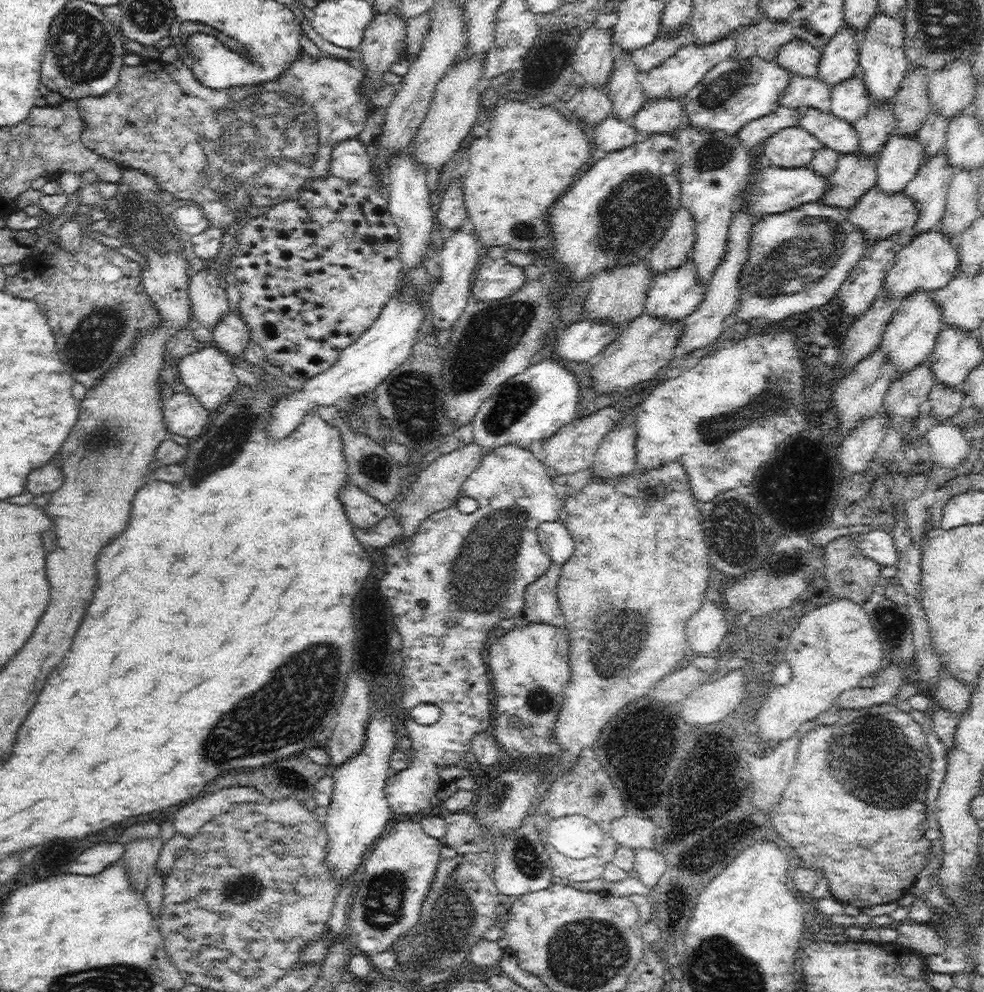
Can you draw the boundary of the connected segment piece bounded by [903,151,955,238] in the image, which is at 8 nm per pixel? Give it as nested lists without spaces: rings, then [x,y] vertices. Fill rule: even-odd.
[[[945,151],[938,152],[925,158],[916,177],[905,187],[904,195],[918,205],[913,238],[941,226],[954,170]]]

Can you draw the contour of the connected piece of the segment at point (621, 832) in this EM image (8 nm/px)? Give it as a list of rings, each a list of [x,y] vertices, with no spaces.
[[[618,818],[611,827],[611,836],[622,846],[635,848],[651,843],[653,824],[646,818]]]

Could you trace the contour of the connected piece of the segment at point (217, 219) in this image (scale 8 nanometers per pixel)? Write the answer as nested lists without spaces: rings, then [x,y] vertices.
[[[302,51],[290,68],[287,68],[276,80],[250,86],[212,89],[200,84],[192,73],[192,69],[188,68],[179,56],[174,62],[146,57],[138,66],[124,65],[120,70],[116,86],[106,94],[102,96],[88,95],[76,100],[81,119],[85,124],[84,130],[81,132],[81,140],[86,148],[92,149],[101,157],[118,163],[122,170],[142,171],[148,174],[148,177],[152,177],[162,187],[162,191],[171,192],[179,200],[196,202],[202,206],[211,226],[220,228],[222,231],[230,231],[230,226],[236,225],[238,228],[242,228],[250,219],[262,216],[270,210],[270,207],[276,207],[276,204],[297,200],[301,192],[304,192],[314,180],[317,180],[316,177],[324,179],[329,176],[332,148],[342,140],[357,138],[364,130],[370,107],[370,98],[361,92],[364,79],[365,71],[360,66],[354,67],[348,61],[335,57],[313,58]]]

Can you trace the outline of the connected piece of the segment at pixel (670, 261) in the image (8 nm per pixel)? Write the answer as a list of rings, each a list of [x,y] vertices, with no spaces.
[[[681,206],[672,216],[665,236],[648,254],[647,265],[652,276],[674,270],[693,258],[696,243],[695,222],[688,210]]]

